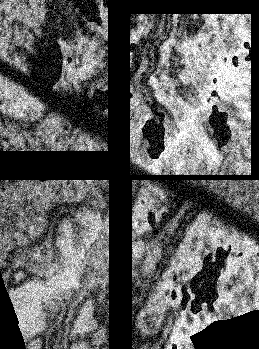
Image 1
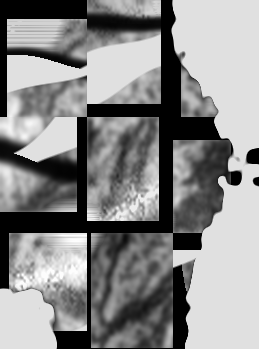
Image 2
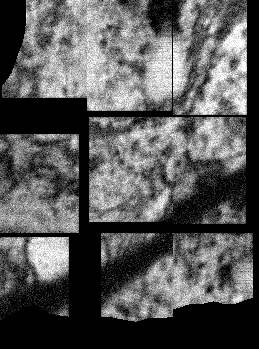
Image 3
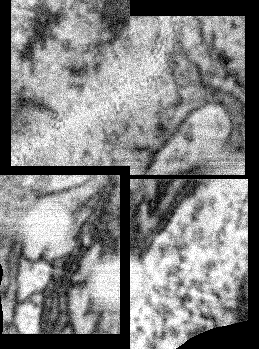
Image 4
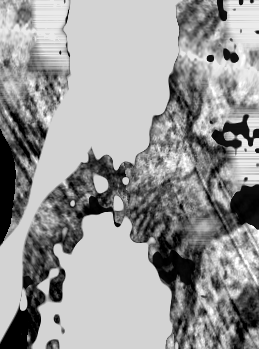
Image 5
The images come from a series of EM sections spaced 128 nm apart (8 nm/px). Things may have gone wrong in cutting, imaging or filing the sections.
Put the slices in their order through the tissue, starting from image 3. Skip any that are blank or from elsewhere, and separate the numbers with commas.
3, 5, 4, 1, 2

